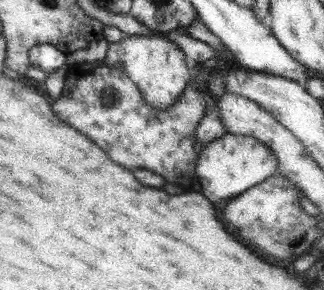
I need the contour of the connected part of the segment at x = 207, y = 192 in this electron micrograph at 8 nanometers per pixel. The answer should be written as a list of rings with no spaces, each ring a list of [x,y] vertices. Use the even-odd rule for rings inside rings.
[[[225,134],[223,137],[205,143],[196,162],[196,179],[191,184],[199,193],[209,197],[209,201],[219,201],[227,197],[239,196],[247,189],[263,183],[277,174],[279,161],[267,145],[259,143],[253,136]]]

